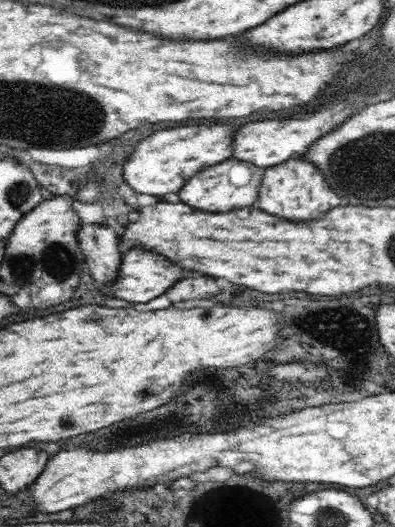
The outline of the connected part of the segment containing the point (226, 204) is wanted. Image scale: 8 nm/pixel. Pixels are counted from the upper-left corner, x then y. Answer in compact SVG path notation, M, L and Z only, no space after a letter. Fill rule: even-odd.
M229 158L227 162L221 162L219 166L211 166L199 174L195 174L179 192L179 198L193 206L193 208L201 208L201 210L209 210L209 212L229 212L229 210L237 210L243 206L249 206L257 200L257 192L263 180L263 168L251 166L249 162L241 162L237 158Z

